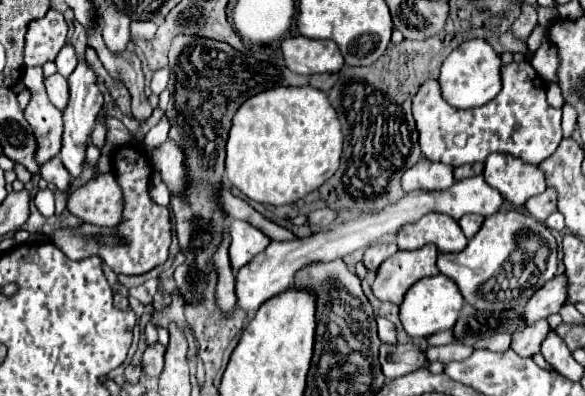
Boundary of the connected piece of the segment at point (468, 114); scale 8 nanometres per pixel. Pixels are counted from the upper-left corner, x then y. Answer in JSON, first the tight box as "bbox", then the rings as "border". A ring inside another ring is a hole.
{"bbox":[412,62,562,168],"border":[[[512,62],[502,66],[502,90],[492,100],[476,110],[456,110],[446,100],[442,100],[436,80],[428,80],[414,96],[412,112],[416,118],[416,128],[420,132],[422,154],[428,160],[452,164],[454,168],[462,164],[484,162],[492,152],[504,152],[526,164],[538,166],[542,160],[550,158],[558,144],[562,142],[560,118],[562,110],[552,108],[546,102],[546,88],[542,78],[530,66],[530,62]]]}

